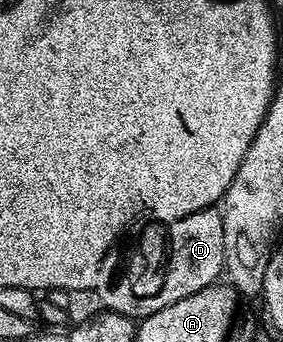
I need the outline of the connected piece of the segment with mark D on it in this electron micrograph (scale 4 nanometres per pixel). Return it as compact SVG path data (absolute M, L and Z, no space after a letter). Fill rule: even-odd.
M217 207L205 208L202 212L188 214L183 220L175 220L173 223L174 268L170 268L170 280L166 280L166 288L162 288L154 300L142 300L142 304L134 304L134 296L130 296L130 300L126 300L126 304L130 304L130 308L126 308L128 317L145 318L156 314L156 310L164 310L164 306L172 306L172 302L180 302L180 298L188 298L188 294L204 290L223 275L226 263L221 211Z

